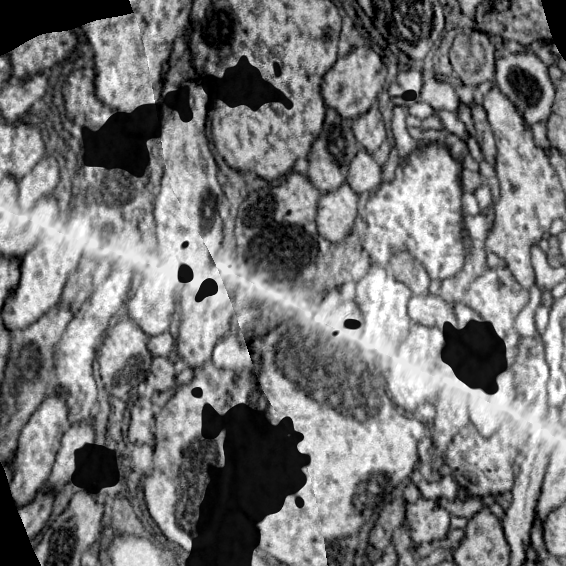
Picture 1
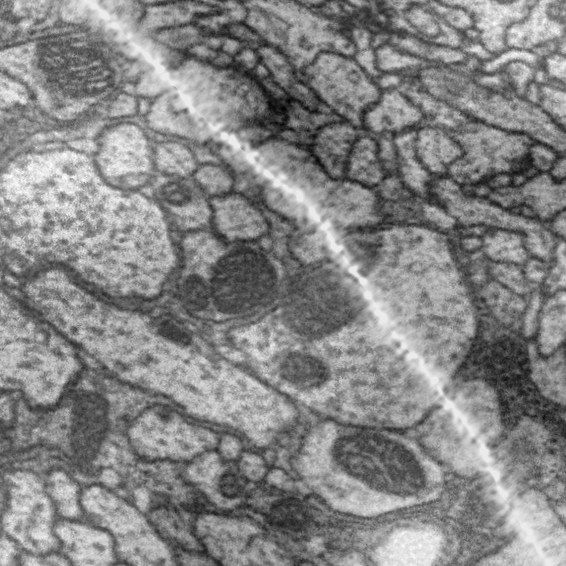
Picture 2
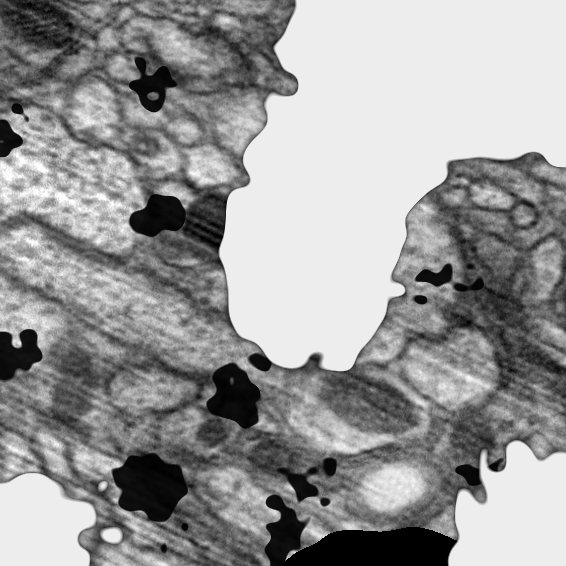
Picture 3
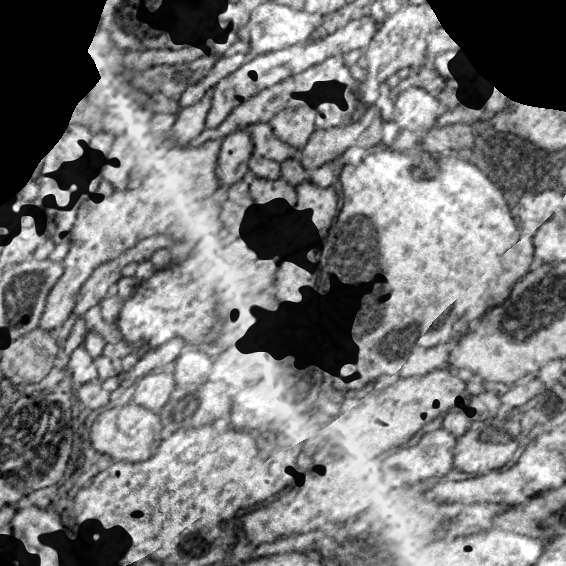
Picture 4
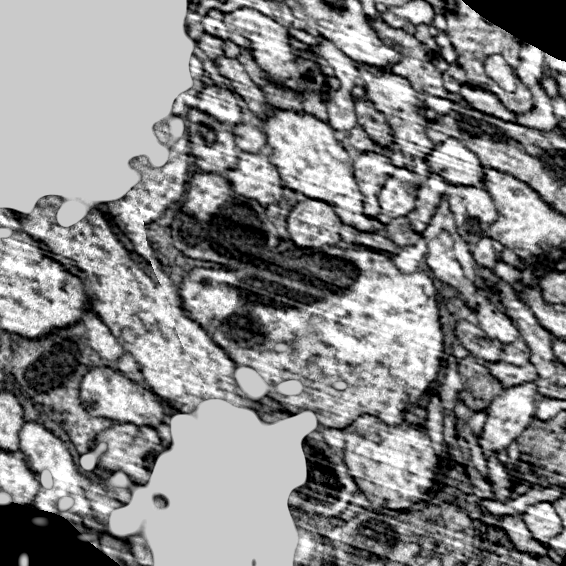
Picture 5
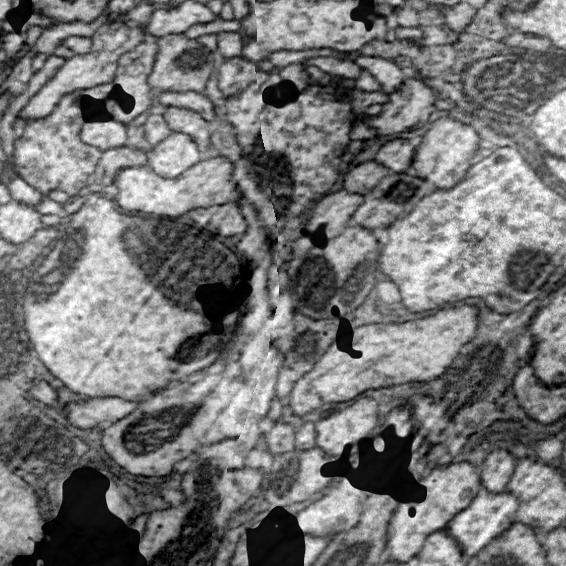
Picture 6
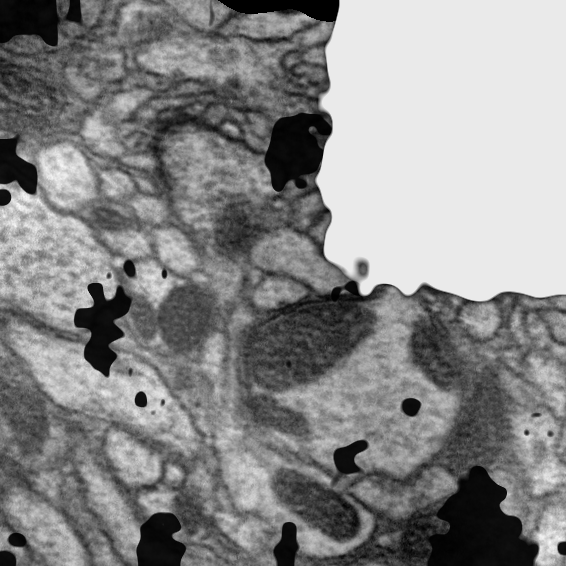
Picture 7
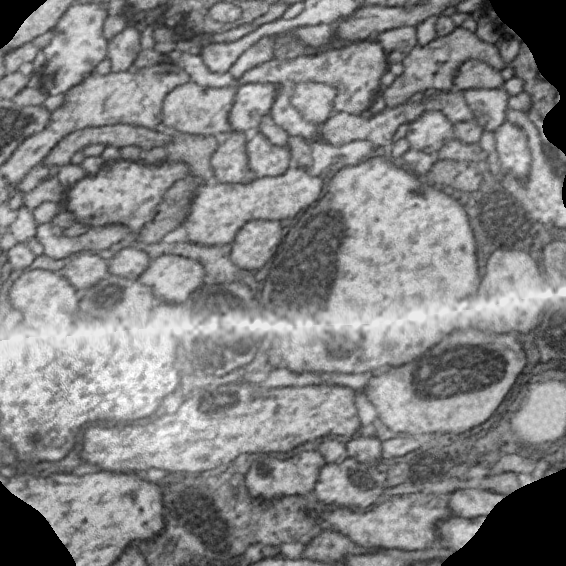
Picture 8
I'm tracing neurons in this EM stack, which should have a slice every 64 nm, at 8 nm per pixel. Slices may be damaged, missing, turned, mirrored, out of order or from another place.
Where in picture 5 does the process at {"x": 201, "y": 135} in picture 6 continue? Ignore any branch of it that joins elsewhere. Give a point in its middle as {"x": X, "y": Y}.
{"x": 372, "y": 169}

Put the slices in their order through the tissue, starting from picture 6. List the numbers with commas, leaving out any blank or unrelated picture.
6, 7, 1, 4, 8, 2, 3, 5

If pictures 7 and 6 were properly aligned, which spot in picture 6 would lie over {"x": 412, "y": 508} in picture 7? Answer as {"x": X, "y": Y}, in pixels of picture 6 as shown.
{"x": 67, "y": 420}

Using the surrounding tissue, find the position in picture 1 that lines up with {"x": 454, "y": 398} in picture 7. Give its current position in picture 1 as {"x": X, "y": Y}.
{"x": 344, "y": 533}

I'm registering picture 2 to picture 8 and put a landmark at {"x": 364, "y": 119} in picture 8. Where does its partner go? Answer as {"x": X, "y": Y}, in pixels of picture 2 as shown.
{"x": 463, "y": 195}

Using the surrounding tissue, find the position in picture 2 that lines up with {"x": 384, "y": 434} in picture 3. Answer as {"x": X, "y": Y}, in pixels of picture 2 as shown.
{"x": 399, "y": 499}

